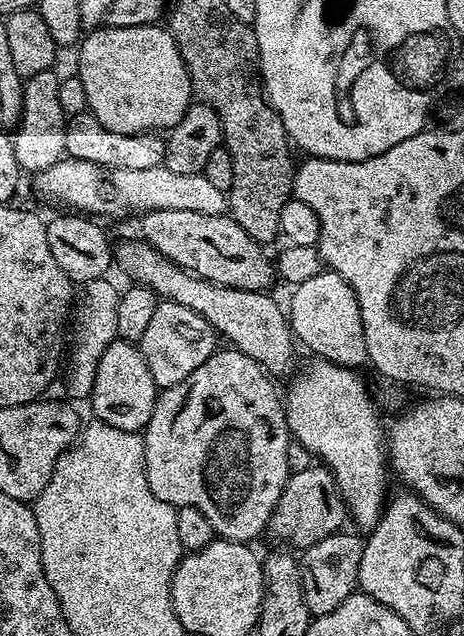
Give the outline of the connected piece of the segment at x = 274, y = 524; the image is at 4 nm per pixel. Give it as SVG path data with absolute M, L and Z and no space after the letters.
M312 463L304 469L296 469L288 476L285 491L281 491L281 499L277 499L277 507L273 507L273 515L266 527L279 541L295 551L313 547L313 543L321 543L321 539L329 539L329 535L340 532L343 524L348 524L349 514L343 501L335 477L330 469L322 463Z

